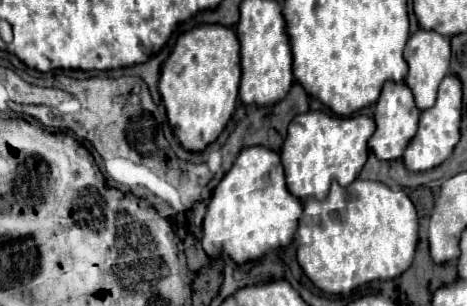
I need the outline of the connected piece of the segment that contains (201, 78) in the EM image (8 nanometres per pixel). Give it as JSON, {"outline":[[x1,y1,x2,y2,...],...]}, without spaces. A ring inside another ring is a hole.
{"outline":[[201,25,177,39,161,71,159,93,167,109,169,125,185,151,205,151,229,123,237,105,239,61,239,39,231,27]]}

